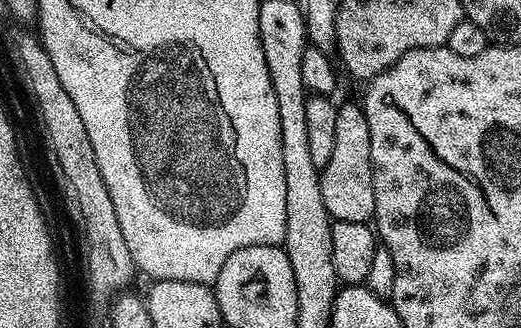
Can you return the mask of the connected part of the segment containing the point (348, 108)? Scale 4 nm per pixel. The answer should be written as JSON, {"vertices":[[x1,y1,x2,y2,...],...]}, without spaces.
{"vertices":[[360,103,337,104,335,114,335,150,331,153,331,162,320,169,321,193,323,194,323,206,327,206,330,217,333,220,343,222,363,222,369,224,375,214,375,186,373,185,373,159,371,158,371,130,367,126,367,114]]}

